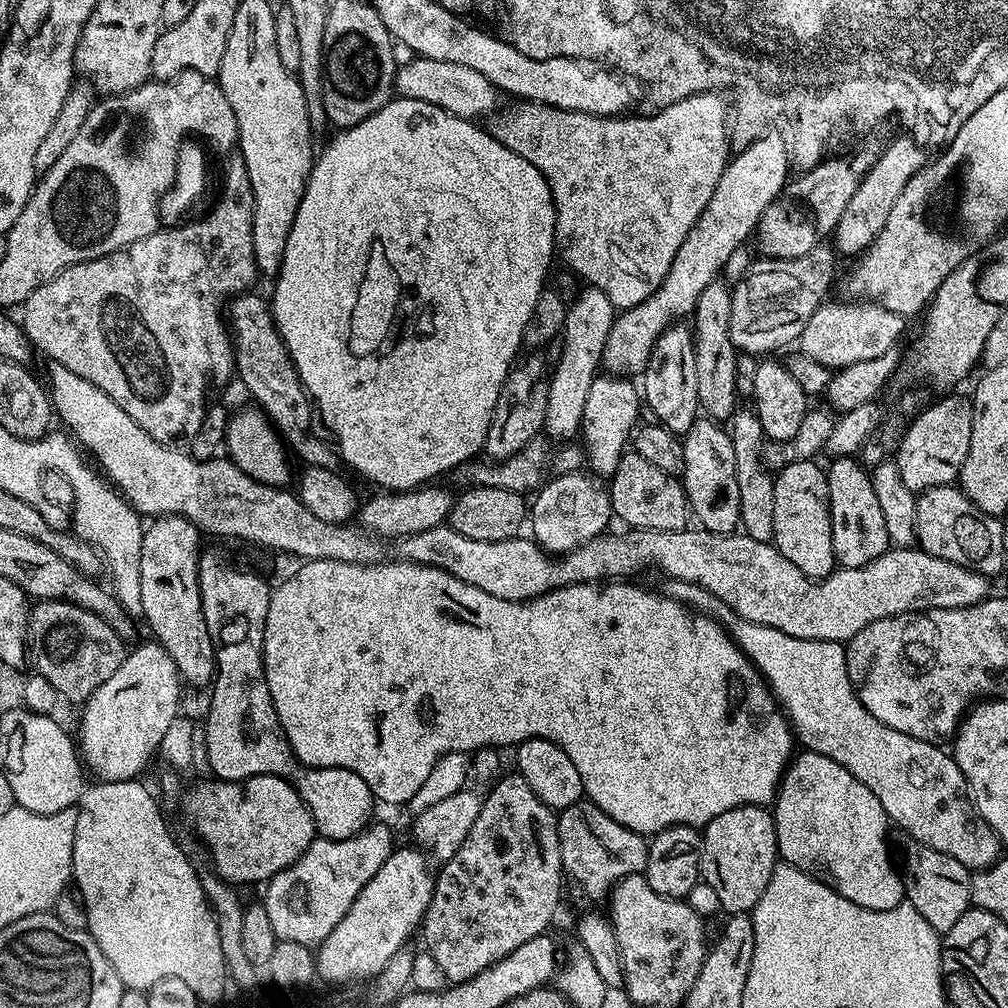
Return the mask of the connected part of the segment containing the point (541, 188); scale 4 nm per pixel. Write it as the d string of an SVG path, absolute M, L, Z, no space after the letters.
M393 98L382 110L358 122L358 126L337 131L336 137L321 152L319 149L315 157L298 214L294 214L294 226L290 226L290 238L286 238L280 270L274 277L276 285L270 295L272 320L304 384L304 391L314 401L315 411L316 408L320 411L325 426L332 431L331 439L341 461L385 492L413 491L435 481L432 479L439 472L451 473L453 468L481 455L500 391L510 365L517 359L516 351L522 348L524 331L539 294L546 288L544 279L552 256L554 260L556 207L546 178L526 158L499 144L491 131L484 129L483 132L478 125L461 116L451 116L430 102Z

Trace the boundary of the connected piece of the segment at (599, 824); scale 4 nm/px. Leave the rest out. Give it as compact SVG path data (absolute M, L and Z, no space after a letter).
M587 798L559 813L558 842L564 872L592 900L609 895L616 883L627 876L641 875L648 861L648 840L643 835L610 818L597 804Z

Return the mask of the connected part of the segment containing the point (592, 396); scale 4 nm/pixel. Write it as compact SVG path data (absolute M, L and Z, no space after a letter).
M600 374L594 382L590 382L590 394L586 397L586 410L582 410L580 423L584 436L582 447L587 467L601 478L610 478L618 470L618 462L624 457L639 421L642 392L632 383L631 379L619 374Z

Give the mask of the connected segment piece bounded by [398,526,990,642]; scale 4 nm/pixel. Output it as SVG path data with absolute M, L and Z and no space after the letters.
M441 526L403 537L398 556L401 560L446 570L454 578L462 578L462 582L494 594L494 598L507 600L533 600L567 584L632 578L635 572L657 568L668 580L690 582L702 586L702 590L710 590L714 598L751 624L774 626L782 634L807 640L847 642L875 620L907 612L928 612L931 608L965 608L990 595L989 577L931 556L919 546L892 546L866 566L837 567L828 576L813 578L802 574L790 558L776 549L775 543L736 532L718 534L689 526L681 532L638 528L624 530L621 536L608 535L585 540L559 558L549 558L531 538L478 542L458 534L450 526Z

